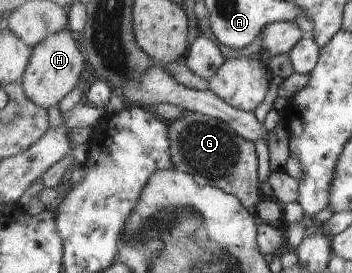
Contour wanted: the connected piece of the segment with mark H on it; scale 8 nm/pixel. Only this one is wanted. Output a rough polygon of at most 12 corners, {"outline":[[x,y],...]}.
{"outline":[[71,30],[34,48],[21,83],[47,109],[79,86],[89,64]]}

